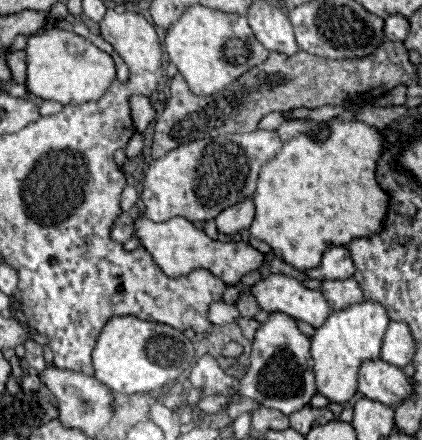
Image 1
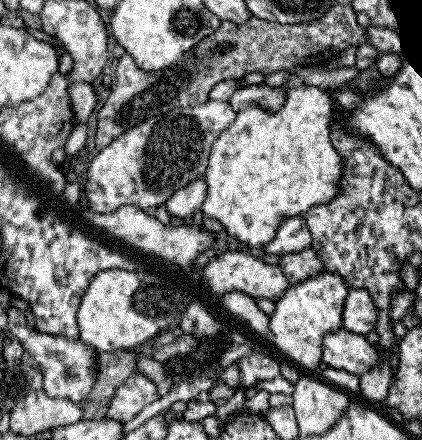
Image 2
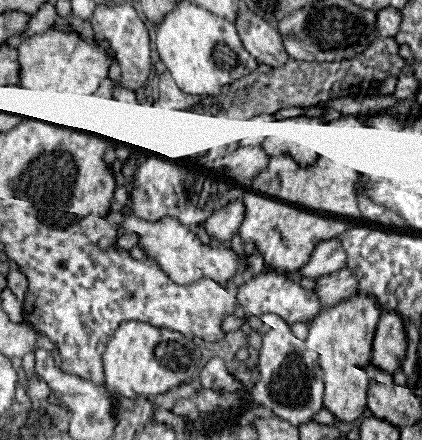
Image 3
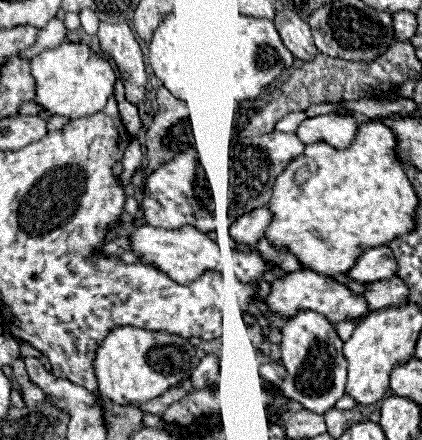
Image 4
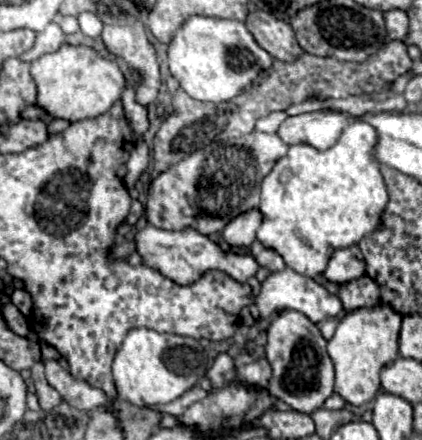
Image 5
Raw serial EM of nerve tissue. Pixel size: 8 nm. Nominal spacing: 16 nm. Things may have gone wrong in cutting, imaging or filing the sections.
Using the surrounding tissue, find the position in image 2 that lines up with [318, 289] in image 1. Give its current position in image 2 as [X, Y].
[275, 263]

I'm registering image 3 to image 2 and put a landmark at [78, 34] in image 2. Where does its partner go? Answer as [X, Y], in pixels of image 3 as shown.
[125, 43]

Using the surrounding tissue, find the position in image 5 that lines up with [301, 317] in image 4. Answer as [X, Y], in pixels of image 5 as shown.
[286, 317]

